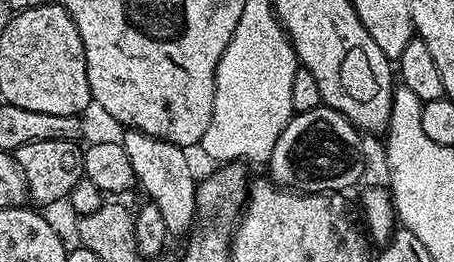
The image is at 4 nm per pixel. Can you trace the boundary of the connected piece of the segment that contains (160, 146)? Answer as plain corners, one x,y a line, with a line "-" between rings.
128,130
123,133
122,143
130,157
130,166
134,166
136,184
144,187
149,201
155,202
166,222
169,237
176,238
183,232
189,233
196,219
197,177
192,177
192,164
188,161
189,153
176,144
162,138
154,138
145,132

